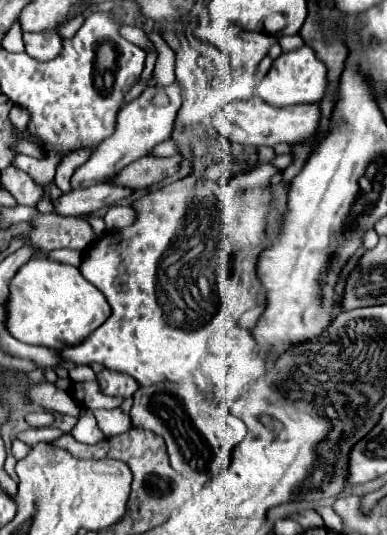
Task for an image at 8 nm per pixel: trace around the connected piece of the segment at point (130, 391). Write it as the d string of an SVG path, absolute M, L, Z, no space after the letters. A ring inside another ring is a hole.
M104 369L102 373L98 373L96 379L100 383L102 393L110 395L110 397L126 399L126 397L132 397L136 393L136 389L138 389L136 381L132 381L124 373L108 373L108 369Z

